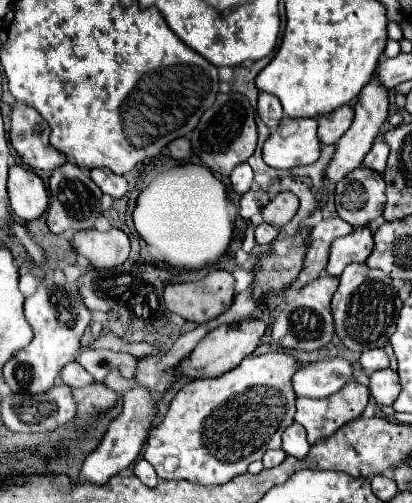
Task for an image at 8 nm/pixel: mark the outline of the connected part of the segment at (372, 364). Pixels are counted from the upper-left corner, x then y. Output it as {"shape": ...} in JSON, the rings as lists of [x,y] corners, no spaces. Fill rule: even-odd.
{"shape":[[[375,348],[375,350],[367,350],[361,354],[361,366],[367,372],[375,372],[375,370],[383,370],[389,368],[389,358],[385,354],[383,348]]]}

